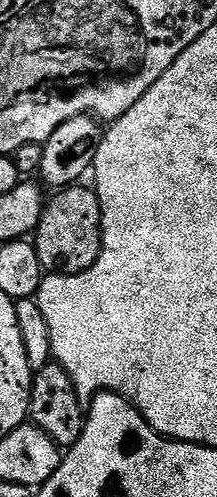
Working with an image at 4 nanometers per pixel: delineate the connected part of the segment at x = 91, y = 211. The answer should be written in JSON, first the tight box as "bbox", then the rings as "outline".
{"bbox":[35,187,101,276],"outline":[[[92,187],[62,188],[48,201],[35,233],[39,262],[46,273],[74,276],[91,266],[101,253],[101,203]]]}

